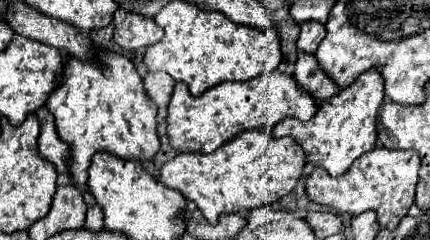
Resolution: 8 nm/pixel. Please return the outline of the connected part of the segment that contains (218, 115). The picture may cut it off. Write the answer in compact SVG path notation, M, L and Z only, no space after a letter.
M271 70L245 82L223 82L209 88L201 96L191 96L187 86L183 82L177 82L169 102L167 136L171 140L171 146L179 152L211 154L243 130L259 128L271 132L275 124L285 118L309 120L315 112L317 106L313 96L299 88L293 76L283 74L279 70Z

